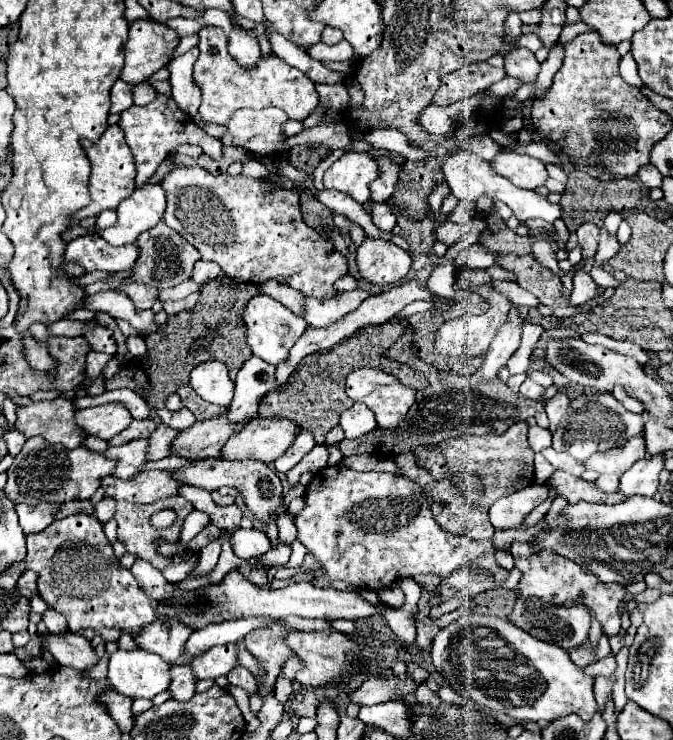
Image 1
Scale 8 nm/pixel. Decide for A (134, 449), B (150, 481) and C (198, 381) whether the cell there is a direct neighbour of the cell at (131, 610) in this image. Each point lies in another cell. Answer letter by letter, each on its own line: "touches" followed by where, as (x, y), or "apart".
A: apart
B: apart
C: apart

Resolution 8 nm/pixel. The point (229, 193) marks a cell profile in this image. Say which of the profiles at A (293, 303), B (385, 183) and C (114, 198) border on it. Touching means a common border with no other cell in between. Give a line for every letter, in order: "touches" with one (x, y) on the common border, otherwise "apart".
A: touches (285, 284)
B: apart
C: apart

